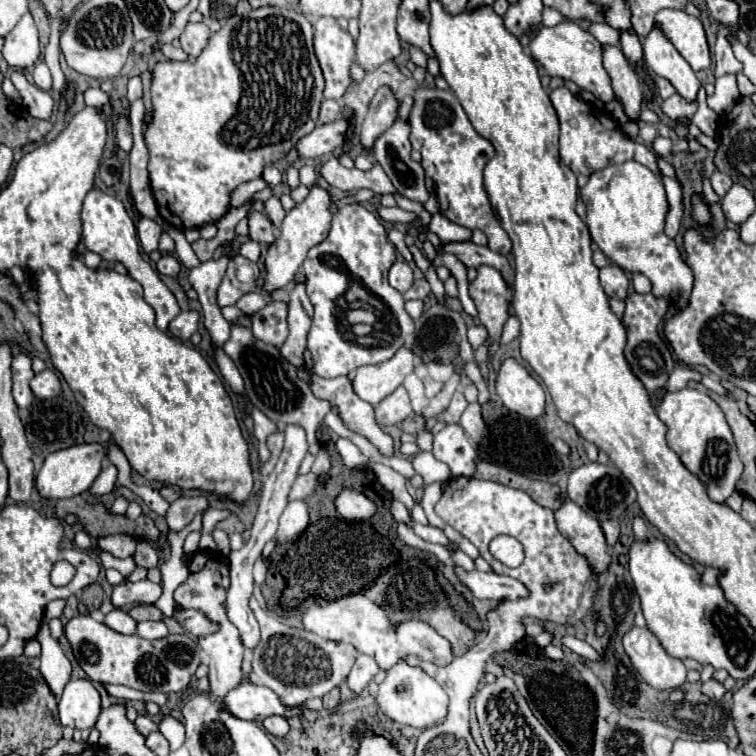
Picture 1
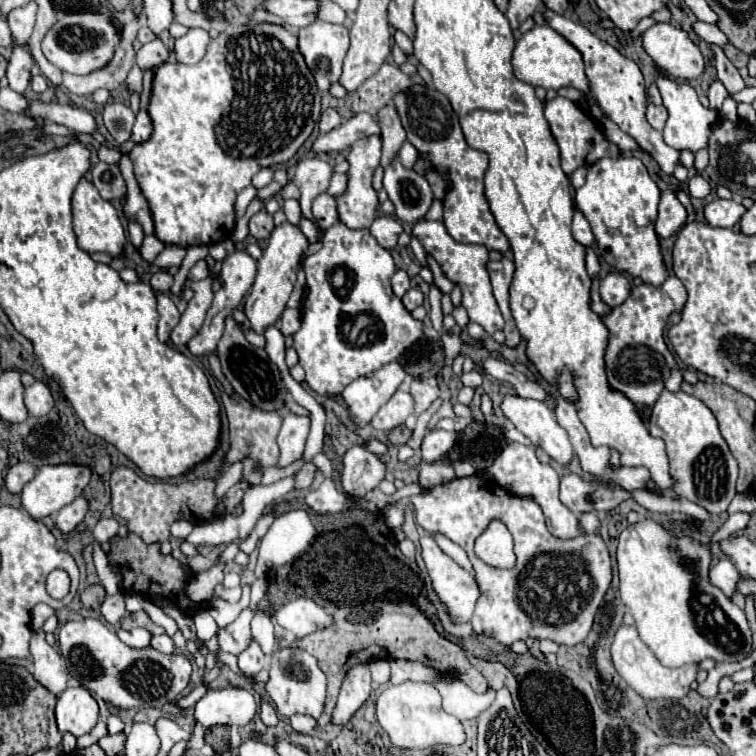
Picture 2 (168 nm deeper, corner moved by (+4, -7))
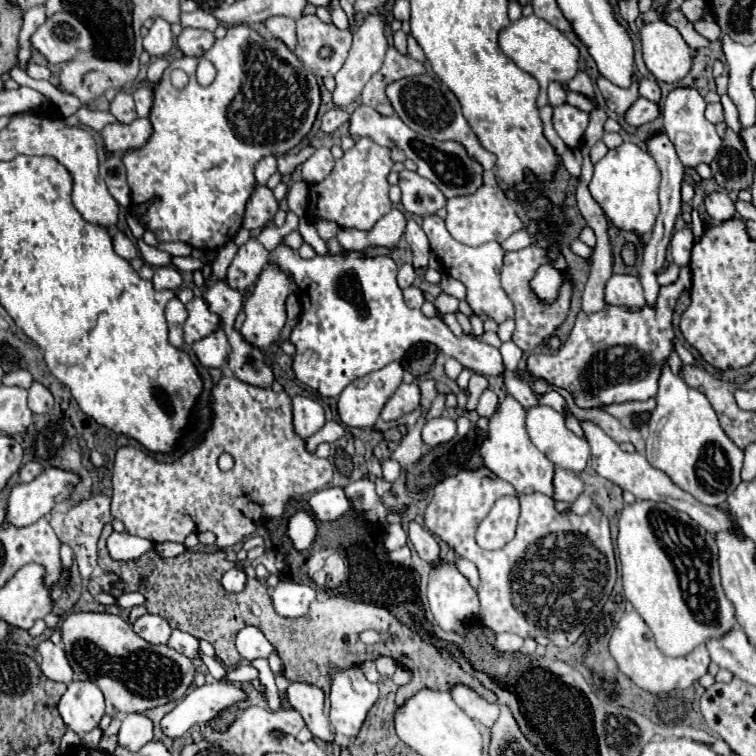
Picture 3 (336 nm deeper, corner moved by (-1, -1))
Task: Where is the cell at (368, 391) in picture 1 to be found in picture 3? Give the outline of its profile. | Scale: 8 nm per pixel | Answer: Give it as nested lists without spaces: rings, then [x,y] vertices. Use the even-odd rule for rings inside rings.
[[[394,361],[352,381],[338,397],[338,415],[342,423],[348,427],[374,427],[384,403],[402,383],[402,375],[402,365]]]

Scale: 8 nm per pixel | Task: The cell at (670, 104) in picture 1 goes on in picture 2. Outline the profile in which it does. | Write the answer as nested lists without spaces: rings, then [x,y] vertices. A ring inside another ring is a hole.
[[[647,105],[647,111],[645,111],[645,117],[649,121],[649,125],[657,131],[663,131],[665,127],[665,121],[667,121],[667,109],[663,105]]]

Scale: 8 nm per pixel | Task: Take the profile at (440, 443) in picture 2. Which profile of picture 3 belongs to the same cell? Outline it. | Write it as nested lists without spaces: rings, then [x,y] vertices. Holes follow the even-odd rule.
[[[438,417],[438,419],[430,419],[426,421],[424,429],[422,429],[422,441],[428,447],[436,447],[440,443],[450,441],[456,435],[456,423],[450,417]]]

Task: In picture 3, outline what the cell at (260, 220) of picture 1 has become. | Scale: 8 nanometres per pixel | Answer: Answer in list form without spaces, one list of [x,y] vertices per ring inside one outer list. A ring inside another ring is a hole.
[[[256,187],[252,197],[248,199],[246,213],[244,213],[244,227],[246,229],[262,229],[266,227],[278,211],[278,201],[274,199],[272,191],[266,187]]]

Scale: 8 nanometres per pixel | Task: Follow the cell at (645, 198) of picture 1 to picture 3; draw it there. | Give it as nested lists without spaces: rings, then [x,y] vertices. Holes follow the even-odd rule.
[[[622,143],[620,147],[610,149],[594,165],[594,177],[588,189],[616,229],[650,233],[656,221],[656,213],[660,211],[658,207],[660,177],[662,177],[660,169],[648,151],[642,151],[634,143]]]

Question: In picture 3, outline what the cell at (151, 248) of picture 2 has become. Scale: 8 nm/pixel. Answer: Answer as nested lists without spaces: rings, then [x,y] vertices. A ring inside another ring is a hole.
[[[158,243],[158,249],[166,251],[170,255],[184,255],[184,257],[188,257],[192,253],[192,247],[184,245],[184,243]]]

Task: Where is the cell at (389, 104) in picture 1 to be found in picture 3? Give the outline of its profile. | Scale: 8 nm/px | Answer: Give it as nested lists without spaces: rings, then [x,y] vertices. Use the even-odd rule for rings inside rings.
[[[362,137],[356,141],[356,145],[348,151],[344,151],[344,157],[336,161],[332,173],[322,181],[310,187],[310,207],[308,207],[308,219],[322,217],[338,223],[340,227],[352,227],[352,229],[370,229],[382,215],[386,215],[392,209],[392,203],[388,199],[388,173],[392,169],[390,149],[376,145],[372,139]]]

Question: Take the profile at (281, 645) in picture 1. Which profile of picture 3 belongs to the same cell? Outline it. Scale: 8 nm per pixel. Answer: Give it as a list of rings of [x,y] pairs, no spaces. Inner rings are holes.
[[[292,681],[286,693],[288,693],[288,703],[302,715],[312,735],[324,741],[332,741],[334,733],[324,715],[324,691],[304,681]]]

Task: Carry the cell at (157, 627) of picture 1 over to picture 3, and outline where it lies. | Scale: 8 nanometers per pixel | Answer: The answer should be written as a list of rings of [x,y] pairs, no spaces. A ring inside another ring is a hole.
[[[174,629],[170,639],[168,639],[168,647],[176,649],[178,653],[186,655],[186,657],[198,657],[198,639],[190,633],[184,633],[184,631],[178,631]]]

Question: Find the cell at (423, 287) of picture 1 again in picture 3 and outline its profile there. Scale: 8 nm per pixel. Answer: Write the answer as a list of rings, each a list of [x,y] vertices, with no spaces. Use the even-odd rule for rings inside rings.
[[[414,285],[408,287],[408,289],[404,289],[404,301],[406,301],[408,307],[420,309],[420,305],[426,301],[426,299],[424,299],[424,291],[418,289],[418,287],[414,287]]]

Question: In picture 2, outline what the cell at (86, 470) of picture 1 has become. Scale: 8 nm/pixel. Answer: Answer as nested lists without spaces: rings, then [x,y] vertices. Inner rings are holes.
[[[41,467],[35,479],[23,487],[21,505],[31,519],[39,521],[75,501],[81,495],[83,487],[89,483],[89,479],[89,467]]]

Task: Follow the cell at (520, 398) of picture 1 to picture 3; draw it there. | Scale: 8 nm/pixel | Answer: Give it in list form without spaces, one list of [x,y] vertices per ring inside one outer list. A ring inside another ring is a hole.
[[[548,405],[528,407],[526,429],[532,443],[558,467],[572,473],[580,473],[586,467],[590,447],[566,427],[566,421],[558,411],[548,409]]]

